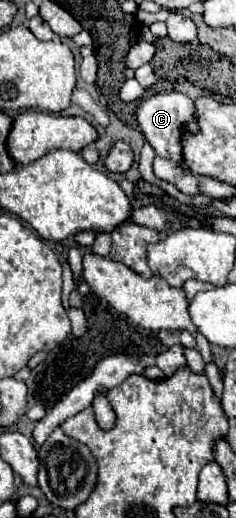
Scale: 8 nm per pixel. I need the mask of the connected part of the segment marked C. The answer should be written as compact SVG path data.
M170 91L170 93L156 93L148 99L144 99L136 109L136 119L138 119L140 131L144 133L146 141L154 147L156 155L180 163L182 161L182 147L180 147L182 125L186 123L186 131L196 131L192 113L194 113L194 101L190 97L186 97L184 93Z

